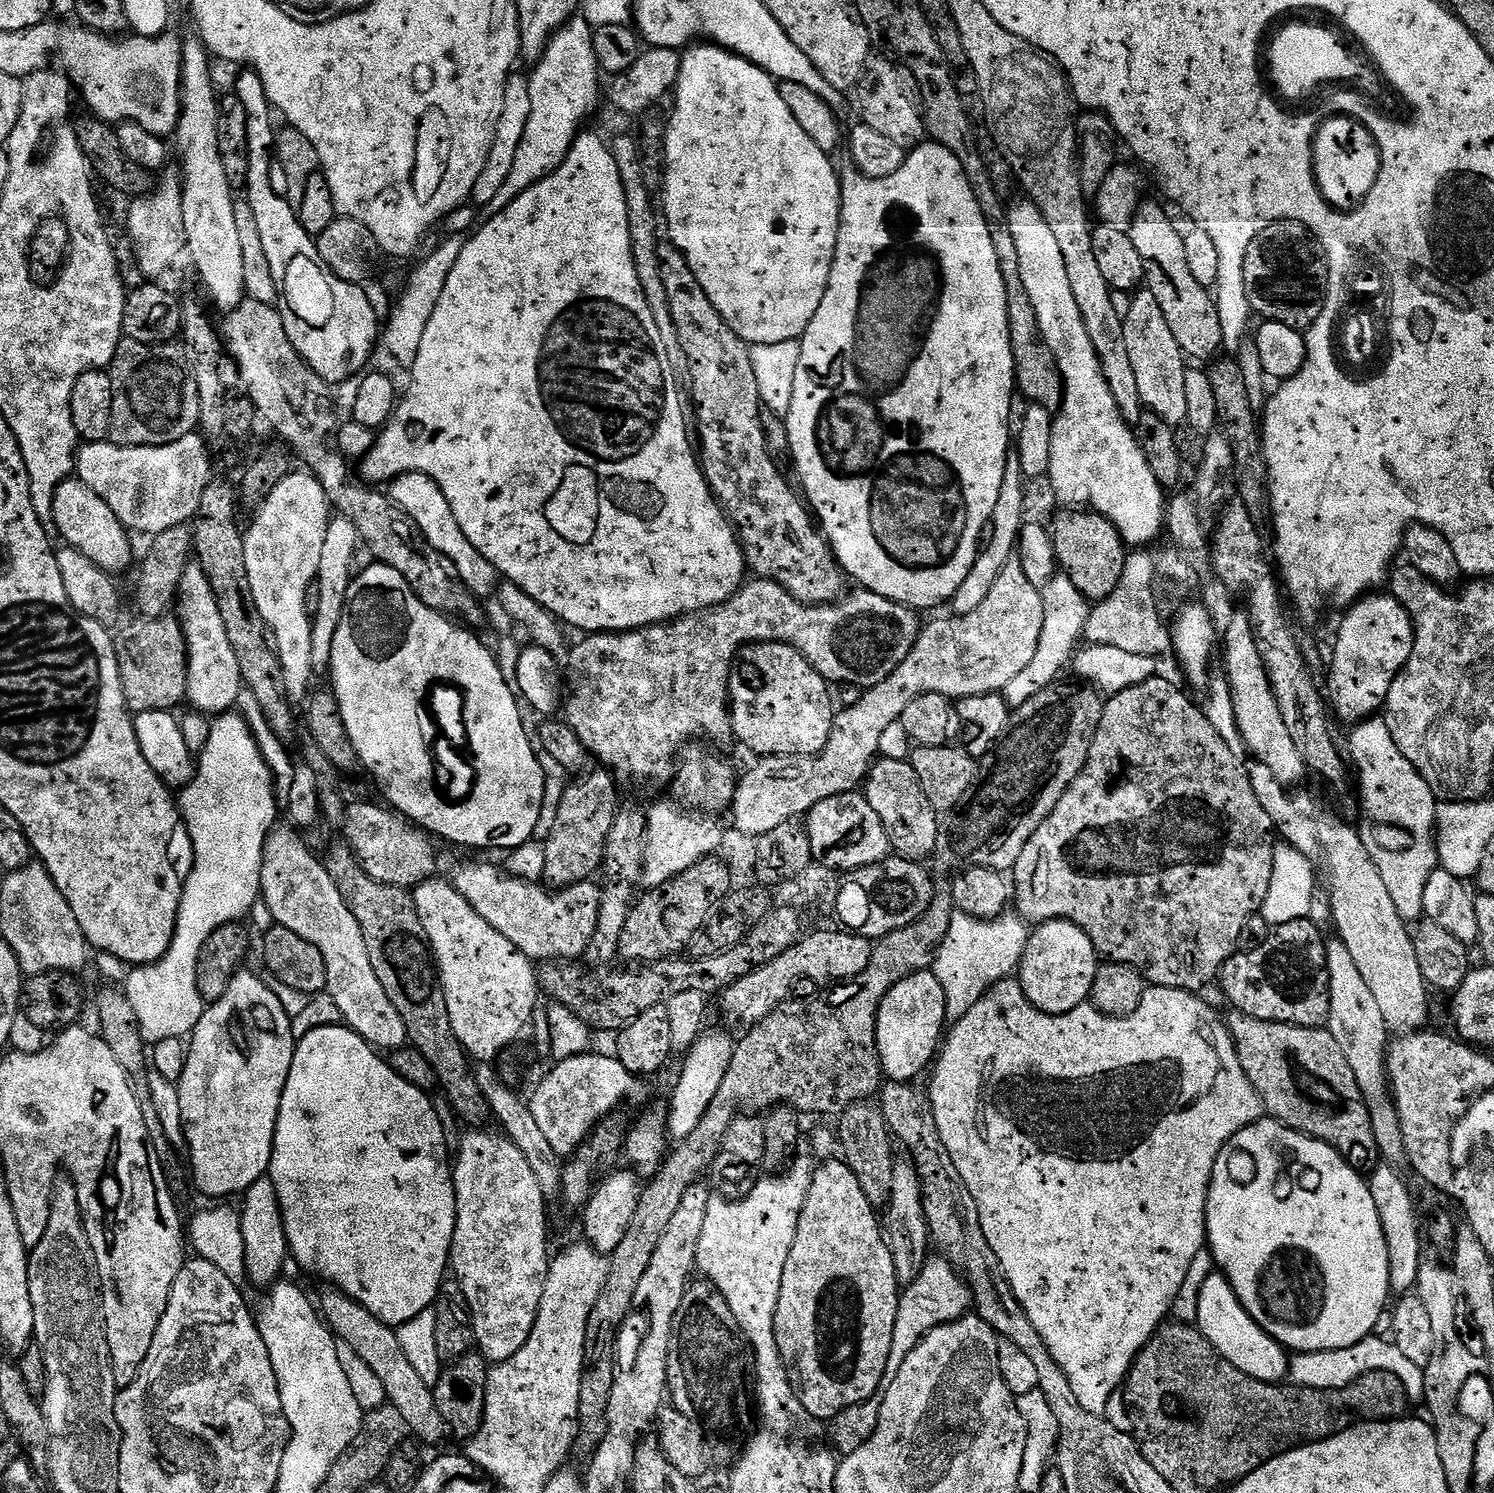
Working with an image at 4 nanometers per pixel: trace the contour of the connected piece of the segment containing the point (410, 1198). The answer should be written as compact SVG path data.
M347 1026L319 1028L299 1037L276 1123L278 1130L274 1134L270 1179L274 1182L278 1194L291 1259L296 1259L310 1275L325 1280L328 1283L325 1285L354 1298L383 1324L399 1326L410 1322L410 1318L418 1318L422 1310L433 1307L440 1286L446 1279L456 1225L456 1191L452 1181L453 1165L450 1163L450 1151L443 1134L442 1123L439 1122L432 1105L433 1097L425 1089L403 1080L392 1069L391 1063L380 1056L383 1055Z

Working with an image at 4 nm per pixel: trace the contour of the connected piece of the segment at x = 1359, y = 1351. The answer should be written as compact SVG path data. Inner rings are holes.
M1369 1338L1354 1346L1346 1346L1342 1350L1301 1352L1293 1355L1288 1365L1287 1379L1291 1383L1299 1384L1301 1388L1345 1388L1350 1382L1354 1382L1359 1376L1366 1375L1367 1372L1390 1372L1395 1366L1397 1369L1404 1368L1402 1379L1409 1401L1423 1401L1424 1369L1414 1366L1414 1362L1406 1359L1391 1339L1376 1339ZM1392 1364L1397 1364L1397 1366Z

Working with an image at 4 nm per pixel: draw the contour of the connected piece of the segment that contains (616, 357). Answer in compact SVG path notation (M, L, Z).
M581 131L580 135L576 137L562 166L558 166L546 178L542 178L537 184L530 186L530 190L518 194L518 198L514 198L514 202L510 202L510 206L503 208L497 216L488 216L485 219L485 224L483 221L469 235L462 254L458 256L454 268L446 278L445 289L442 290L442 296L438 299L437 306L434 307L430 322L426 325L418 358L415 359L410 369L412 381L409 382L405 392L403 389L396 410L377 435L372 451L365 454L362 467L364 467L365 476L363 479L372 486L387 485L397 476L404 476L407 472L426 474L442 490L442 494L446 494L446 502L450 502L450 510L454 510L454 518L458 522L458 526L462 526L462 534L466 534L466 538L470 538L470 546L474 546L474 550L478 550L478 554L482 554L482 558L486 558L486 562L493 564L497 573L507 583L516 584L523 592L530 594L530 598L534 598L534 602L538 602L551 616L556 617L561 625L567 626L569 629L571 629L570 627L577 628L580 634L599 634L601 632L634 632L638 628L650 628L653 624L666 624L680 619L681 616L693 616L696 612L706 612L710 608L717 608L719 604L724 604L740 591L745 583L746 561L744 545L741 544L740 537L732 527L731 520L725 516L720 501L712 495L712 489L708 487L708 480L704 477L704 470L698 459L697 449L694 447L693 441L692 444L688 441L690 424L689 421L688 424L684 421L684 408L680 405L680 392L676 389L676 376L672 373L675 372L674 365L668 357L662 334L658 334L658 322L654 322L654 316L644 297L642 282L638 282L638 270L634 270L634 254L630 242L630 218L626 214L626 194L622 186L622 174L618 170L618 162L614 158L609 141L607 139L604 141L596 132L588 131Z

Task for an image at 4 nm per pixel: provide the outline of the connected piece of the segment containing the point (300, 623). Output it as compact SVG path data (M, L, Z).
M296 470L282 478L278 486L274 486L263 504L255 509L253 516L256 517L252 525L249 528L247 525L244 532L250 587L254 589L258 614L262 614L274 641L276 657L282 662L288 696L293 705L300 706L307 701L314 688L314 673L310 662L310 593L322 559L330 505L316 477L307 470Z

